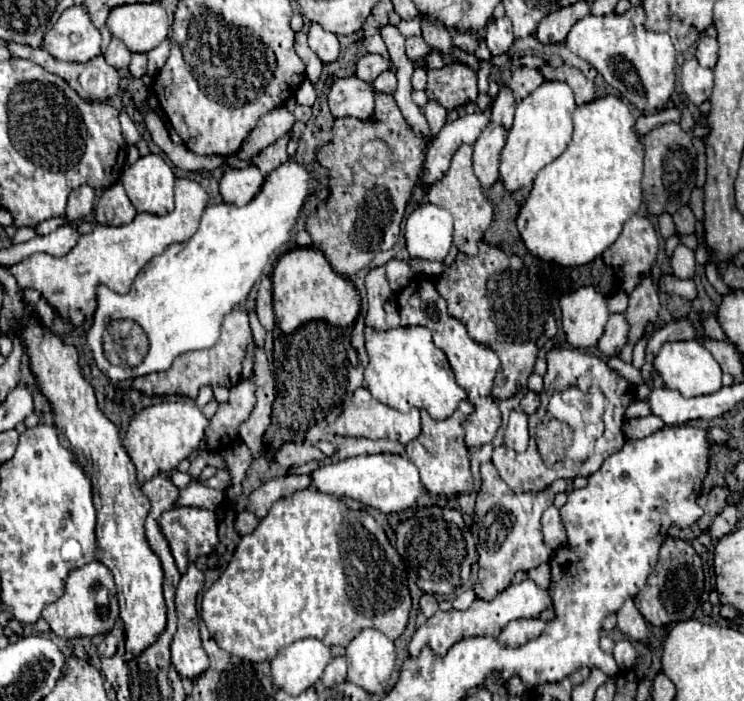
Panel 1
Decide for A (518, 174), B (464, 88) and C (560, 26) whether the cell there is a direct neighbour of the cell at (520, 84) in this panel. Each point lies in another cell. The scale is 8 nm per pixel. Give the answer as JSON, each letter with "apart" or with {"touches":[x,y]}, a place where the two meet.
{"A":{"touches":[532,91]},"B":"apart","C":"apart"}

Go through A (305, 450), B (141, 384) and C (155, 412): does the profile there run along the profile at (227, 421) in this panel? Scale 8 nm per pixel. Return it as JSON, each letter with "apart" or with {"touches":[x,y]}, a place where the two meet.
{"A":"apart","B":{"touches":[241,365]},"C":{"touches":[204,435]}}

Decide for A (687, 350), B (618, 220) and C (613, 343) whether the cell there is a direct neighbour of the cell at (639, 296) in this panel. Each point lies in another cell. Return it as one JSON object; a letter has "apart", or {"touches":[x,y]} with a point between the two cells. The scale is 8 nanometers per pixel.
{"A":"apart","B":"apart","C":{"touches":[627,334]}}

